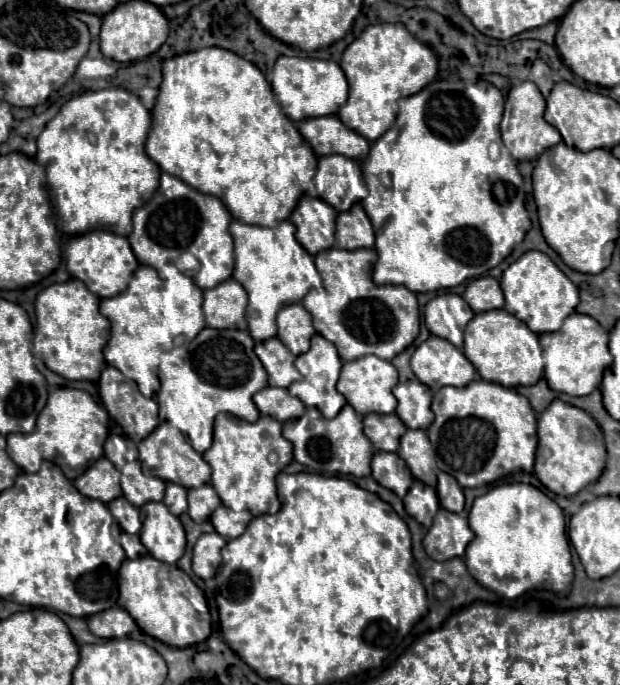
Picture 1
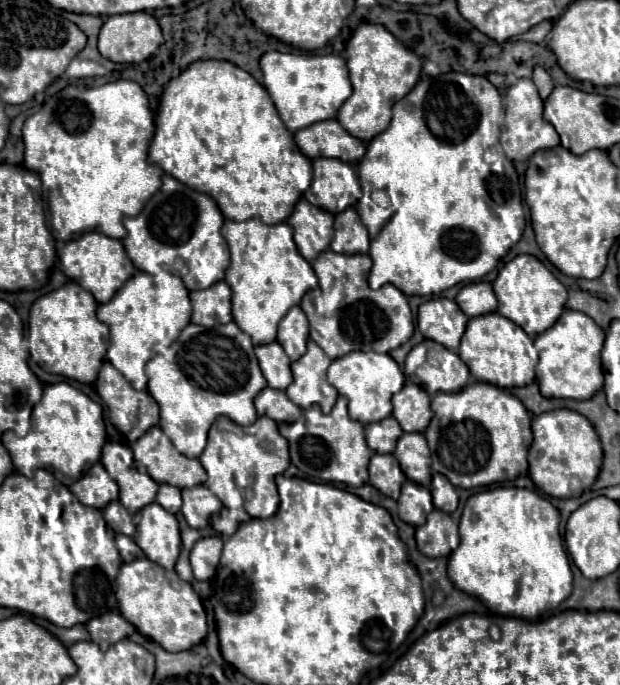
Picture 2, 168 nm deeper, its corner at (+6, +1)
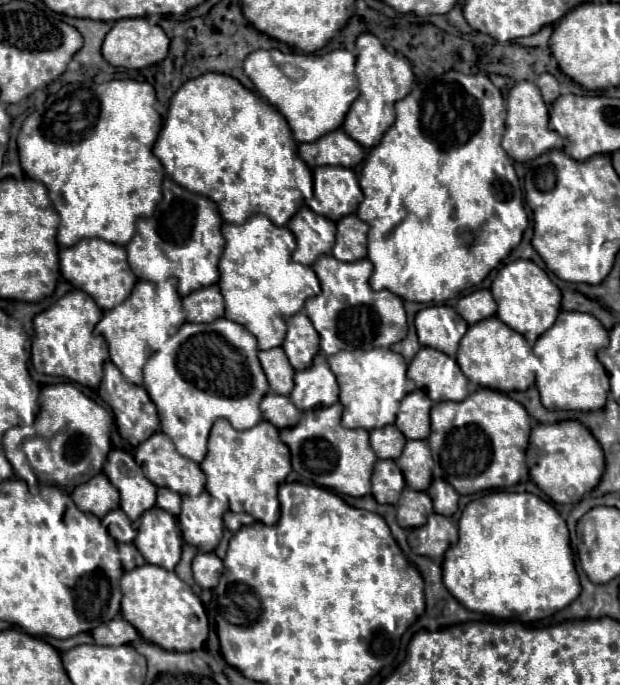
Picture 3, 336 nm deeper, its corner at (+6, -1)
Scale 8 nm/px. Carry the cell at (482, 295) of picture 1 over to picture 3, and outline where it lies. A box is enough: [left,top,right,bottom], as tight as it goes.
[456,289,496,325]

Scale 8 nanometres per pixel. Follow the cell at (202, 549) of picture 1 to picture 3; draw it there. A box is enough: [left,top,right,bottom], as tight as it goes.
[192,553,224,589]

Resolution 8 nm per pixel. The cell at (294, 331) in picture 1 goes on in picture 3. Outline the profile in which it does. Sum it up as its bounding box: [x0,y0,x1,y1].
[282,311,320,371]

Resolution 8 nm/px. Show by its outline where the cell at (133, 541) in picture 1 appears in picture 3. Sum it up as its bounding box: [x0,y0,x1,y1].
[118,543,146,571]

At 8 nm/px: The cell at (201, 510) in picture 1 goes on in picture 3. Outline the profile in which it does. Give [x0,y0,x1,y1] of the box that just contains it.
[178,493,228,553]

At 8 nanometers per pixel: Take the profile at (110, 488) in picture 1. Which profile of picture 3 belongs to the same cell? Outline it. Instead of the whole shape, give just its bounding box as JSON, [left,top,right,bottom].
[72,473,120,517]

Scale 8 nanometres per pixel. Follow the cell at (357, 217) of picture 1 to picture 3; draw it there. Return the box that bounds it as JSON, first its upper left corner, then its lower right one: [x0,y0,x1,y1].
[332,215,368,261]

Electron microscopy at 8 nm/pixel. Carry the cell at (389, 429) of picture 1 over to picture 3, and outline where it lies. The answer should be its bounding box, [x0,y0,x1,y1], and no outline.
[370,425,406,459]

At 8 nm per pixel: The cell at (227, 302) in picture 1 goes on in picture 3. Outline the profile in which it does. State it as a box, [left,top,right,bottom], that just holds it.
[182,285,224,323]

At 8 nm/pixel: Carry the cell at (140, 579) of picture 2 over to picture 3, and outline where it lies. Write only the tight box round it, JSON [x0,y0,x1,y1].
[122,565,208,651]

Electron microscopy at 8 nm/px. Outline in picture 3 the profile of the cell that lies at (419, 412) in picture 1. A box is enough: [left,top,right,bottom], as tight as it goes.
[396,389,432,439]

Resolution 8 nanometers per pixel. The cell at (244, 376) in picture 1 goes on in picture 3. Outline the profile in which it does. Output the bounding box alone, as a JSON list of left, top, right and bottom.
[142,317,270,461]

